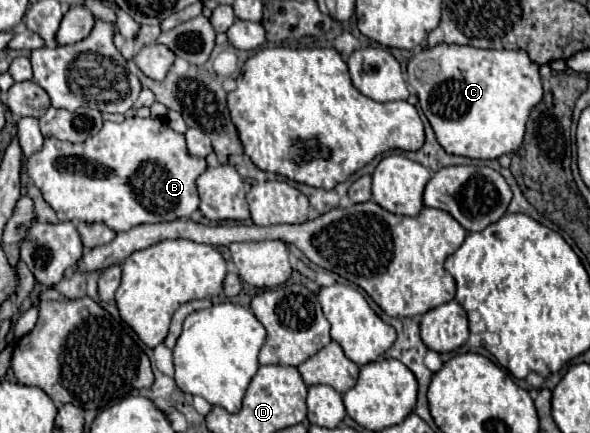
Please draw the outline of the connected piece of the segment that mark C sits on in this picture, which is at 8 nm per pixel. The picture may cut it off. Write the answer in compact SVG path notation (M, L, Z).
M438 44L412 56L408 62L408 84L414 86L424 116L432 124L438 144L448 154L460 154L478 160L494 160L520 148L526 120L534 104L542 100L538 64L530 62L522 50L480 50L458 44Z

